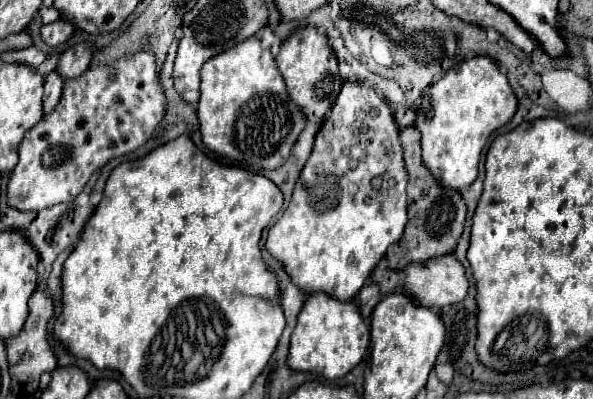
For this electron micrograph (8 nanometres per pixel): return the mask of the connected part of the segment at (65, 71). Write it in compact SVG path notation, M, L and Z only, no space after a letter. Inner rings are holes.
M80 41L62 53L58 61L58 73L64 79L80 77L90 67L90 61L92 61L92 45L86 41Z

